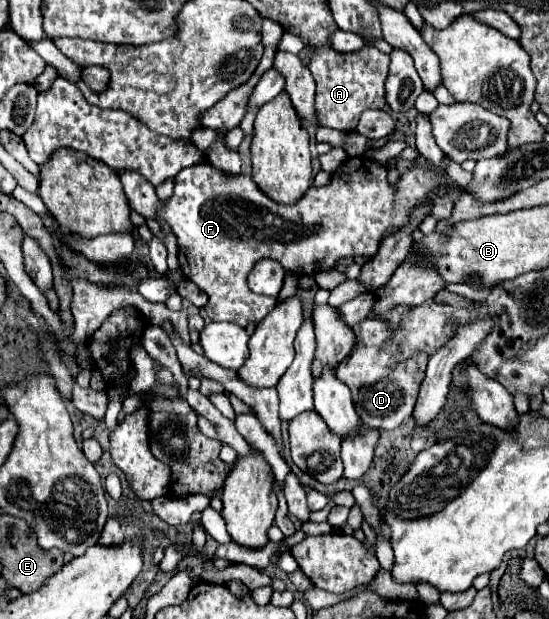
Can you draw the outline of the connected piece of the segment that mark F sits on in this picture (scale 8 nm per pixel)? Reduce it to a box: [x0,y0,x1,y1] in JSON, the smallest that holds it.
[119,156,457,326]

